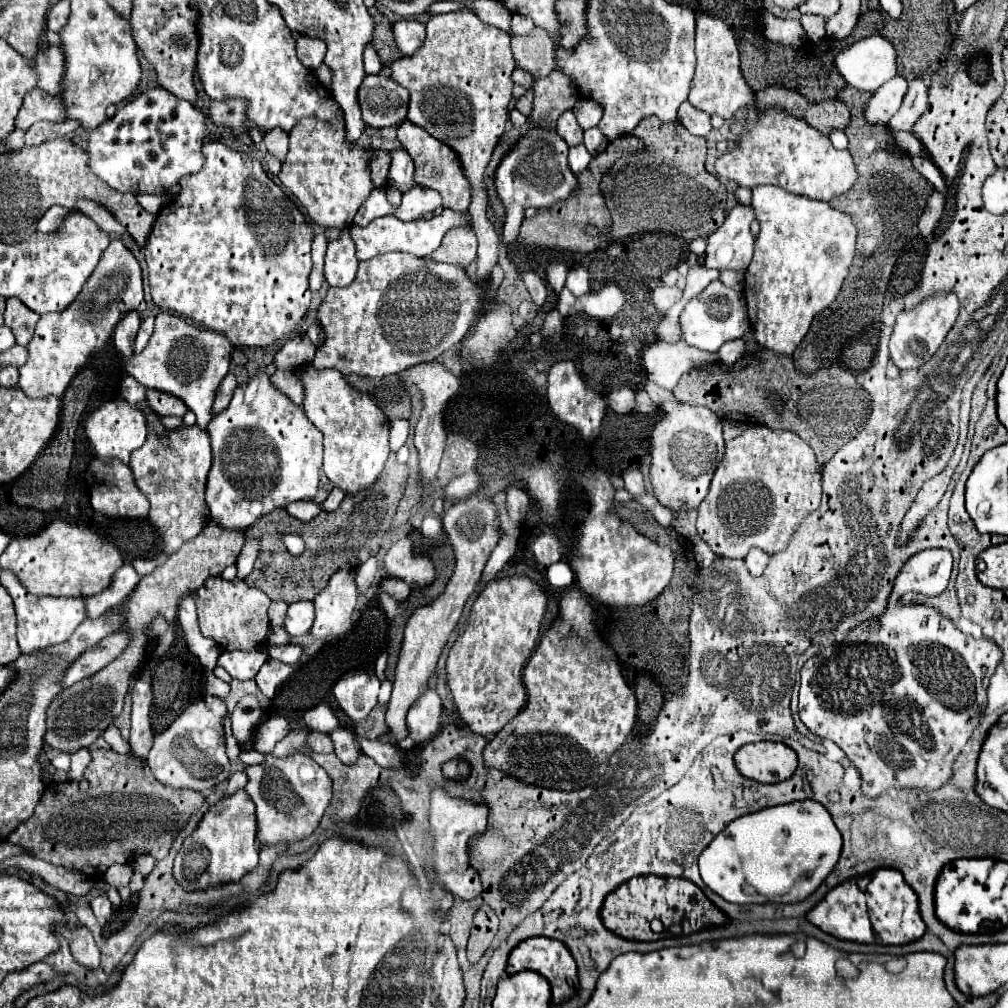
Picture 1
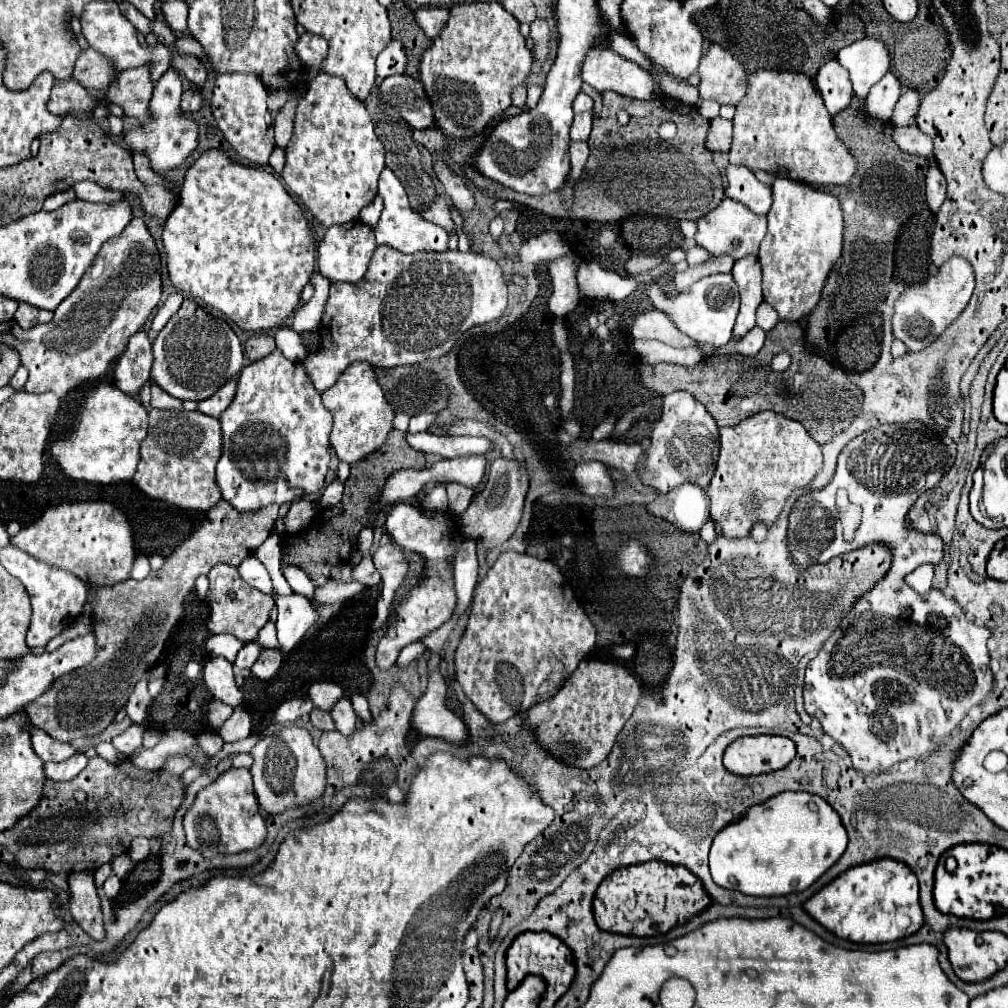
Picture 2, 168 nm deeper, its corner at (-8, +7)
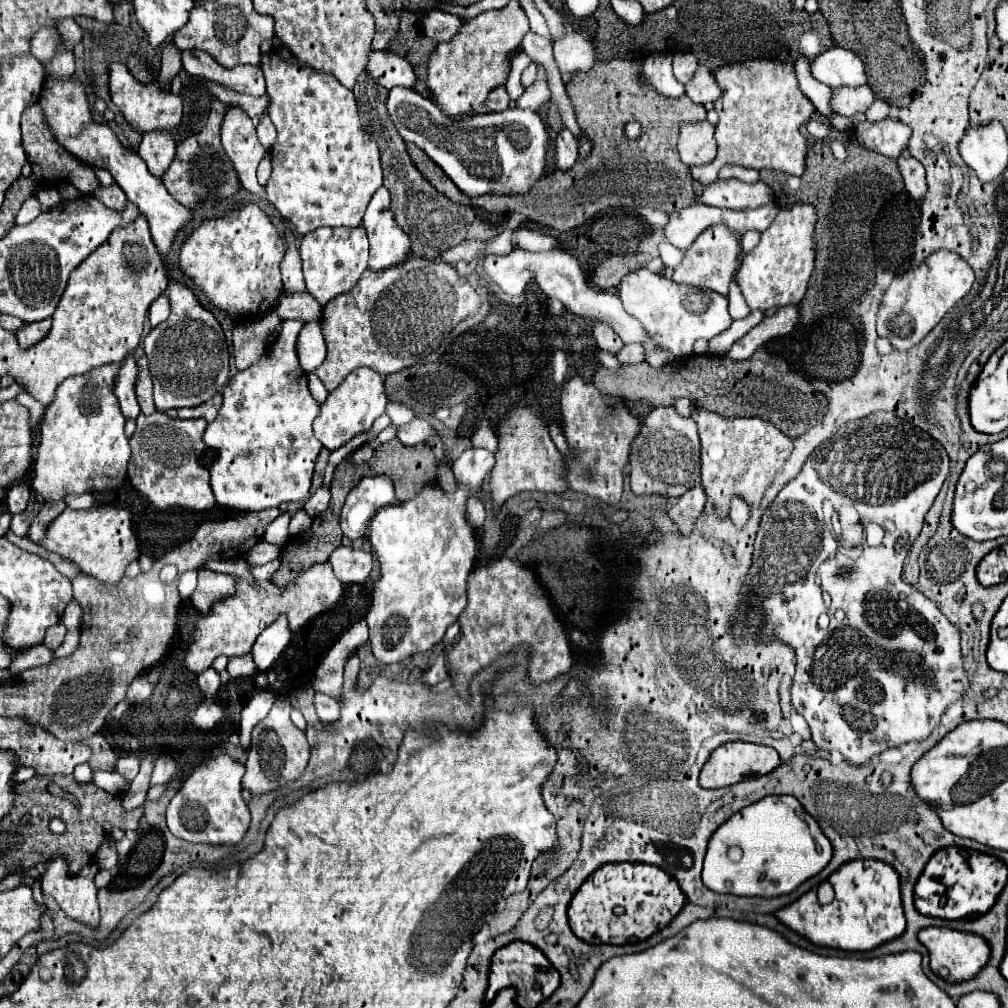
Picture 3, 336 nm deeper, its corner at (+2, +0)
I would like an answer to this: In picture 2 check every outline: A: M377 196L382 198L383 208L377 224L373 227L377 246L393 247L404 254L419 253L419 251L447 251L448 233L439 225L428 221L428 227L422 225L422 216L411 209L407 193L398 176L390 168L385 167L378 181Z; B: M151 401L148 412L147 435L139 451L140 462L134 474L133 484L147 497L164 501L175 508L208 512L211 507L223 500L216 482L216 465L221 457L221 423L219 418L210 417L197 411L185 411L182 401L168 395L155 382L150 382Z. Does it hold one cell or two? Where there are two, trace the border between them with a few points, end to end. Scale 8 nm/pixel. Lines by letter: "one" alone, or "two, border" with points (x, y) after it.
A: one
B: two, border (151, 408), (166, 409), (181, 408)

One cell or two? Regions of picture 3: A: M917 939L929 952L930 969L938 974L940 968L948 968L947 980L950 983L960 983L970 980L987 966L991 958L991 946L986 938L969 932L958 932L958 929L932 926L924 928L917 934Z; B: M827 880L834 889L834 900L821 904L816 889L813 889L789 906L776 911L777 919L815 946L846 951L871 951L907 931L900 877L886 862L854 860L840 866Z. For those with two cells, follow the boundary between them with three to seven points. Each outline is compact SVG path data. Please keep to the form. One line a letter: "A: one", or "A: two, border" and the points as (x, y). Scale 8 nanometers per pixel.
A: one
B: one

